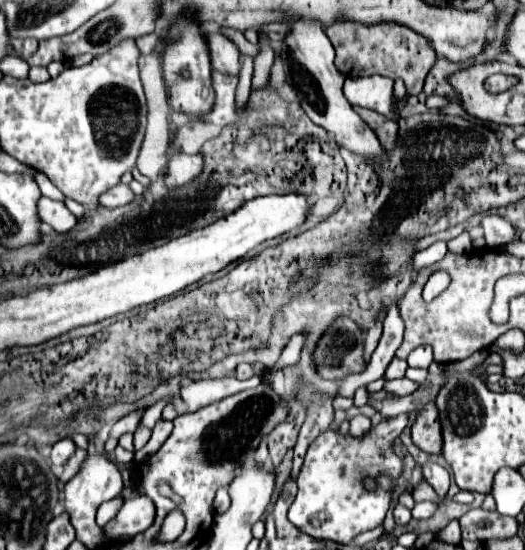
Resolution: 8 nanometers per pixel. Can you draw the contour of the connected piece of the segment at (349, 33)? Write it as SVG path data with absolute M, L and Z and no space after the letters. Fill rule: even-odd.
M333 23L325 29L327 37L335 47L335 65L347 77L363 77L363 75L383 75L389 79L401 79L405 83L407 95L419 95L423 91L423 83L431 67L437 63L437 53L431 49L431 43L425 37L419 37L413 29L395 23L375 23L375 25L359 25L359 23Z

